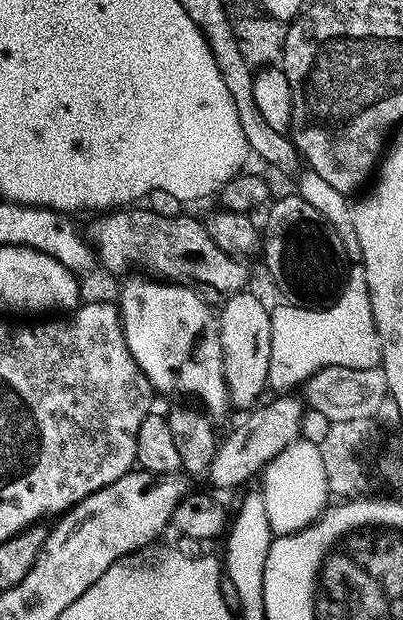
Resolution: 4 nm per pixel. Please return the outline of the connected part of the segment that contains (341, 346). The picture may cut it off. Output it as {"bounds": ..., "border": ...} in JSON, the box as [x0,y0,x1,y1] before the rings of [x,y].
{"bounds":[269,267,381,391],"border":[[[361,267],[350,268],[347,274],[345,288],[341,290],[340,297],[328,307],[302,307],[300,305],[291,305],[281,303],[278,309],[274,308],[271,313],[271,363],[269,364],[269,384],[270,390],[273,391],[293,391],[293,388],[304,386],[312,373],[317,373],[323,367],[351,367],[352,369],[375,369],[381,363],[381,340],[377,338],[377,324],[373,318],[371,311],[371,303],[369,302],[369,288],[365,282],[365,271]]]}

